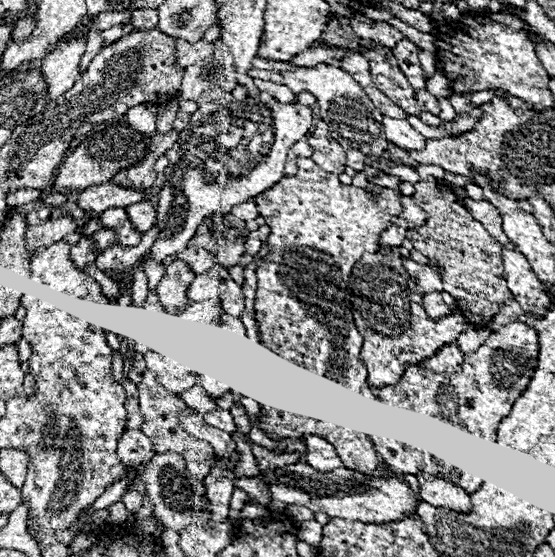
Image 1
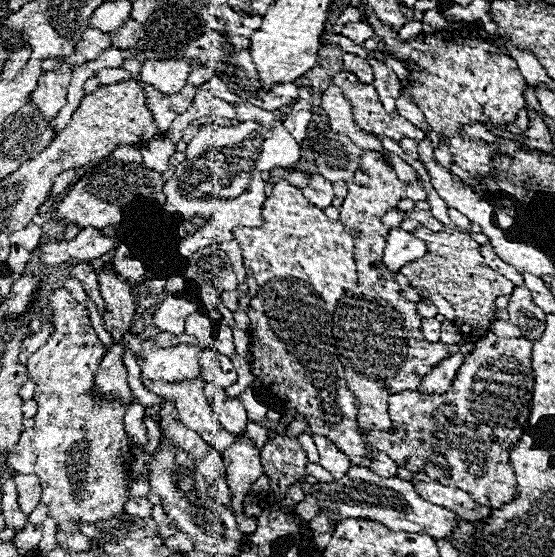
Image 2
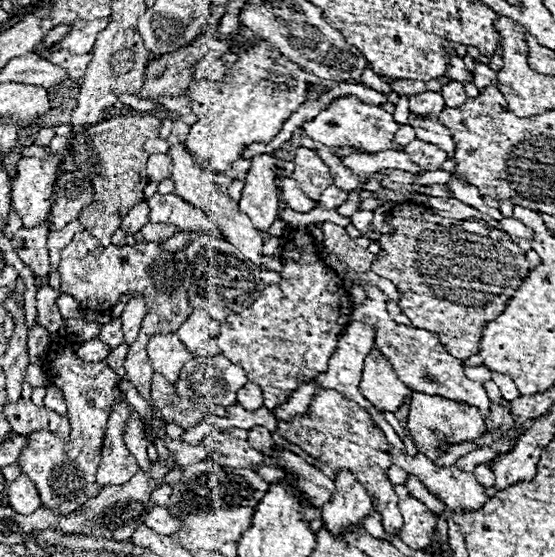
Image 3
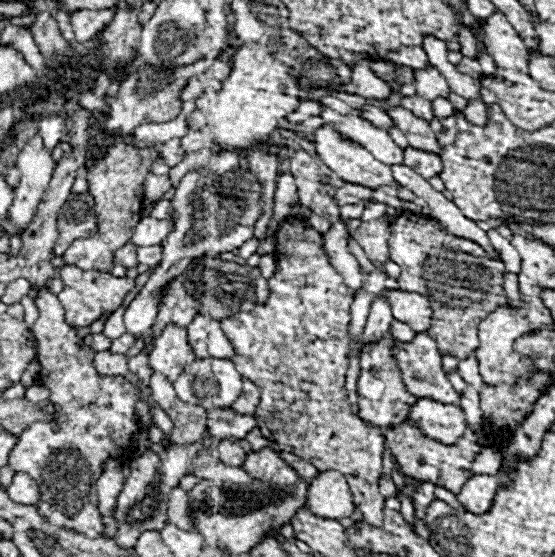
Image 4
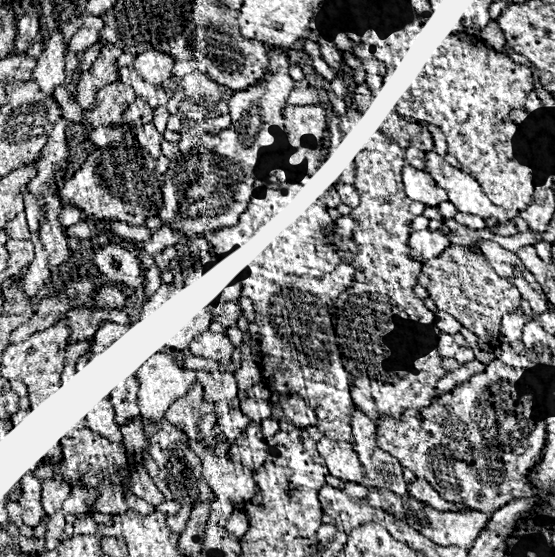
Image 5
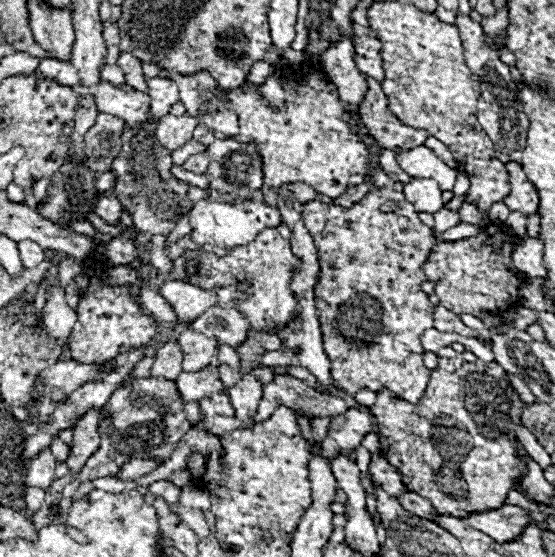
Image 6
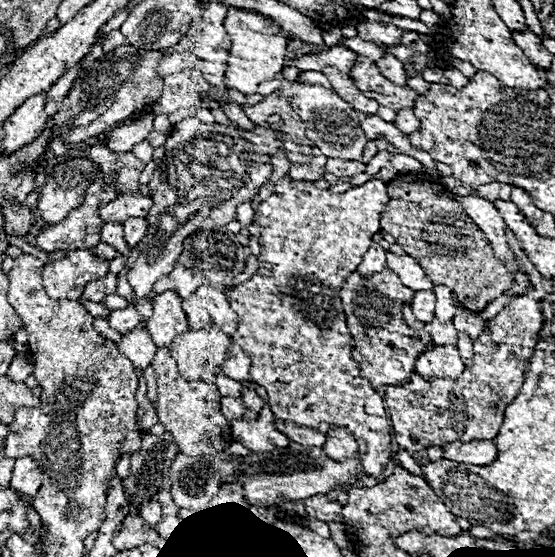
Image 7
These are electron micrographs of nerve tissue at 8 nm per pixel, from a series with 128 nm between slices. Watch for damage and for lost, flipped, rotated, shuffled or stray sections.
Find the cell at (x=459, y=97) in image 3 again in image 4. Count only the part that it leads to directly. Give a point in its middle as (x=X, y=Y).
(x=442, y=107)

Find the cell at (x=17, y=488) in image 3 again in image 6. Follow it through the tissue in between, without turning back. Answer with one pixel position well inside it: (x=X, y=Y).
(x=41, y=472)

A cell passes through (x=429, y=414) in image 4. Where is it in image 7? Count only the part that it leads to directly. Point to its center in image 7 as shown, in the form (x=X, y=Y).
(x=442, y=363)

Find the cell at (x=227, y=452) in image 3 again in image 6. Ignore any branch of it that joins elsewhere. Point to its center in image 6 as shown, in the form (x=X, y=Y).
(x=218, y=404)

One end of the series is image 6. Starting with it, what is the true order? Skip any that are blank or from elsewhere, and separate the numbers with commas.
6, 5, 2, 1, 7, 4, 3

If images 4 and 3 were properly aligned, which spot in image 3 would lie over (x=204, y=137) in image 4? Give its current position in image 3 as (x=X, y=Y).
(x=205, y=120)

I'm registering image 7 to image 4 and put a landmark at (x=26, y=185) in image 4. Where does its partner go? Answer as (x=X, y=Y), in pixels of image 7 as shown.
(x=7, y=155)

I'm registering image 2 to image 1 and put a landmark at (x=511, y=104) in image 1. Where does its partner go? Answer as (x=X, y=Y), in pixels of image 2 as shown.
(x=497, y=129)

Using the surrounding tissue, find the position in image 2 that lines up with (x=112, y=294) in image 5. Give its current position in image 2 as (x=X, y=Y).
(x=124, y=298)

